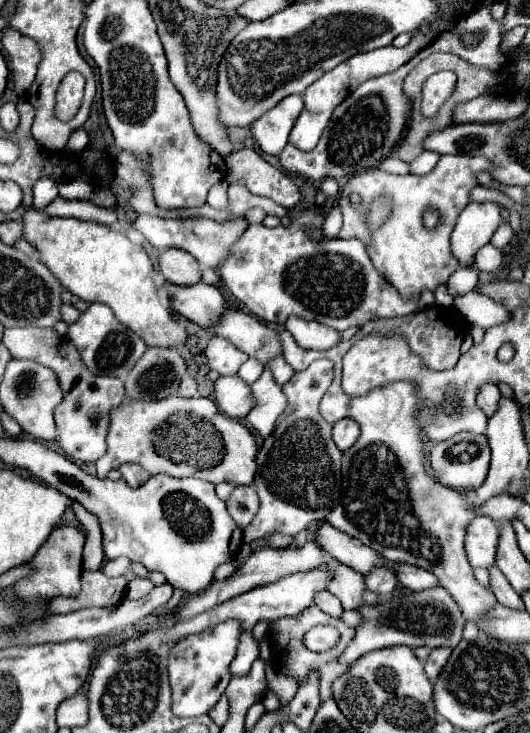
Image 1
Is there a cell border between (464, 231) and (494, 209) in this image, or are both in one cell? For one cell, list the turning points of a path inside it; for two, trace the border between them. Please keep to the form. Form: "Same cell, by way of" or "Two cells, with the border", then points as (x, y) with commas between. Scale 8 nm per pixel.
Same cell, by way of (483, 220)

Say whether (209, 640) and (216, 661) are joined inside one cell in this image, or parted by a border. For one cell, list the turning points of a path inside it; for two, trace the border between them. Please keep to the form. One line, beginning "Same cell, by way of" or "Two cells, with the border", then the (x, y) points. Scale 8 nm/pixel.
Same cell, by way of (217, 652)

